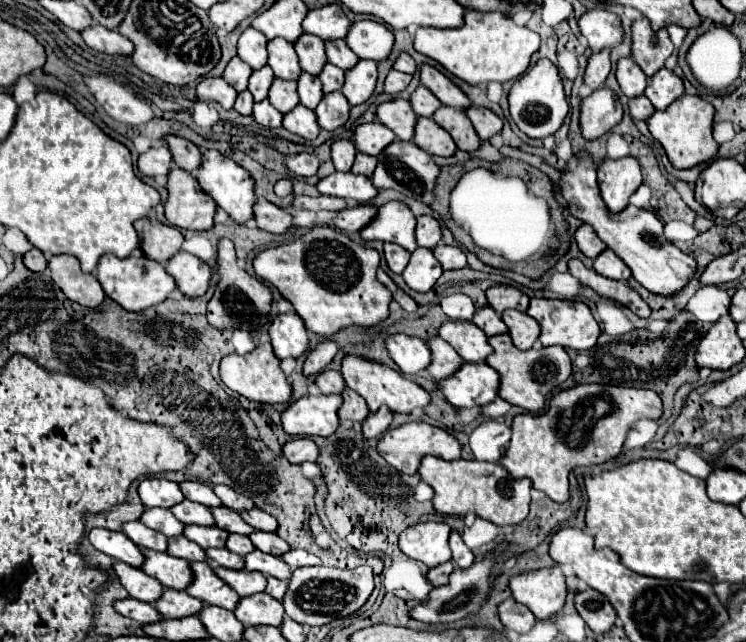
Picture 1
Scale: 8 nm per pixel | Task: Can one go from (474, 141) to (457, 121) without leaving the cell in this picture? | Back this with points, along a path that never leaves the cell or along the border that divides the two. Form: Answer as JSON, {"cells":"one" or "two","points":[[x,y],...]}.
{"cells":"one","points":[[471,135]]}

